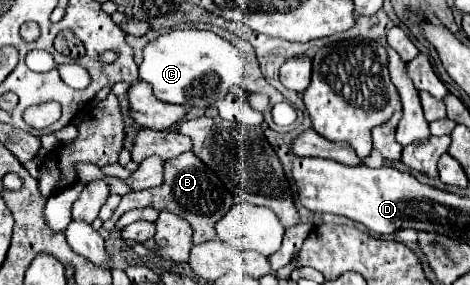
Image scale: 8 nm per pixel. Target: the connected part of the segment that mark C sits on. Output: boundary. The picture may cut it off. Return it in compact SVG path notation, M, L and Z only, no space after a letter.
M172 29L144 47L140 79L152 85L152 93L164 103L206 109L228 91L242 85L244 57L226 39L202 29Z

